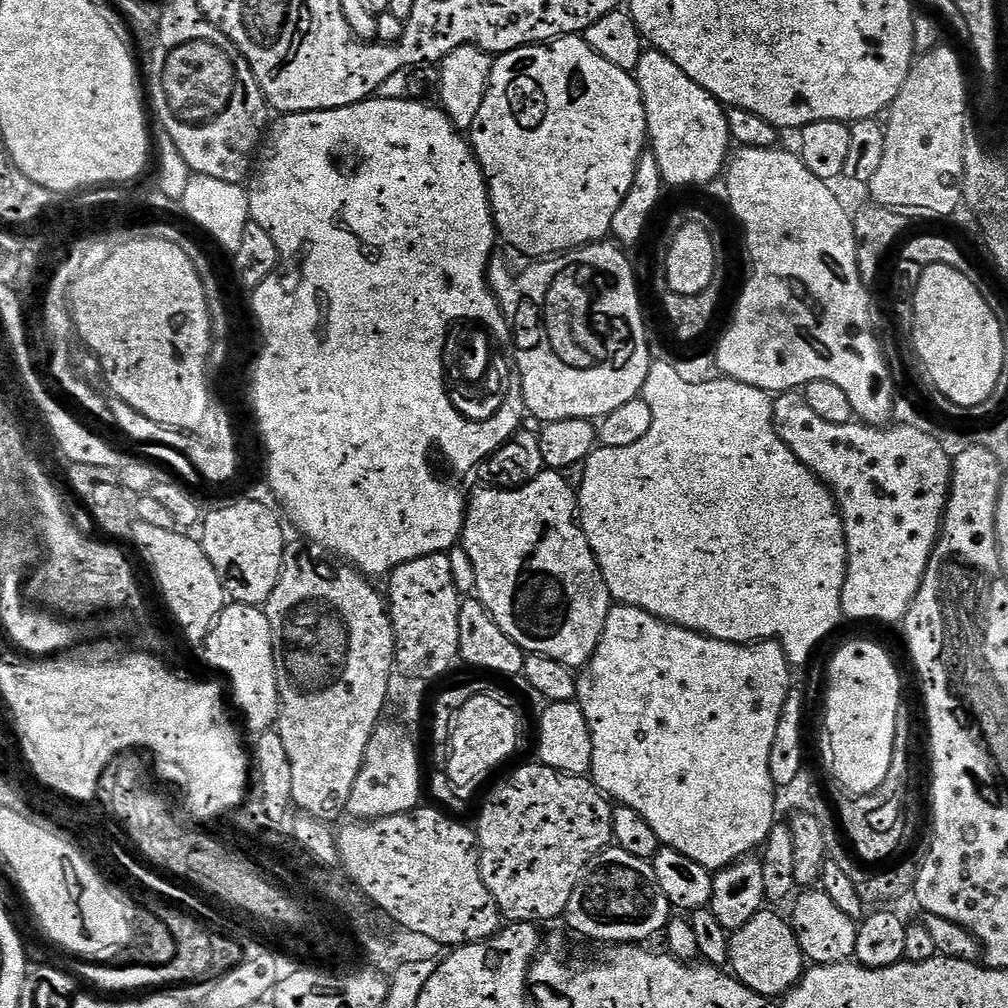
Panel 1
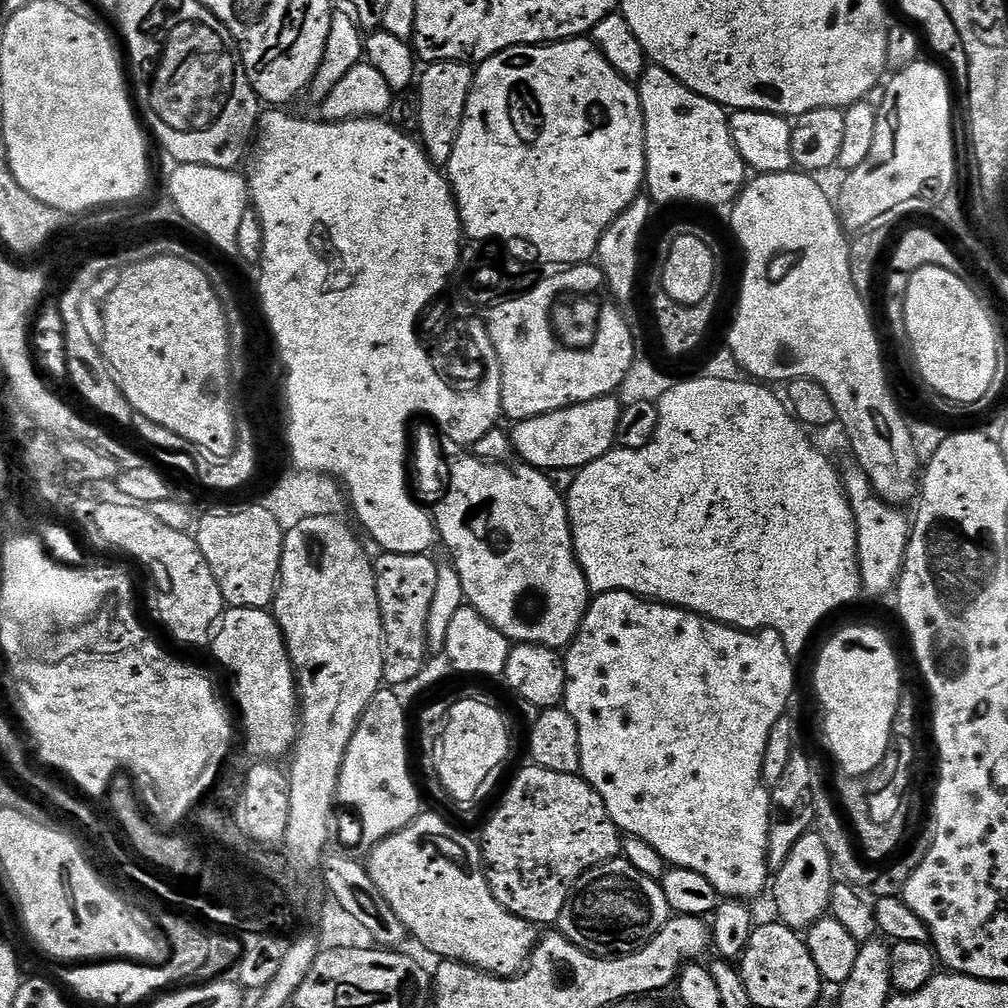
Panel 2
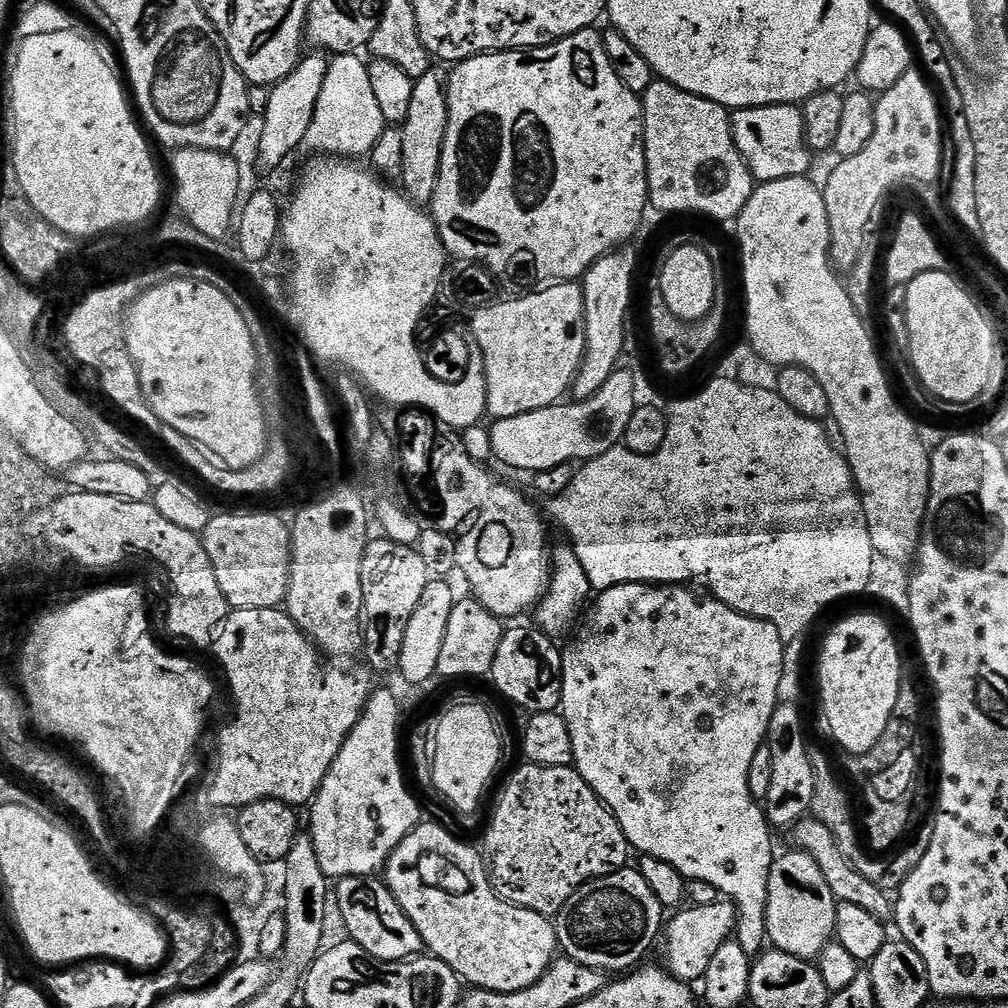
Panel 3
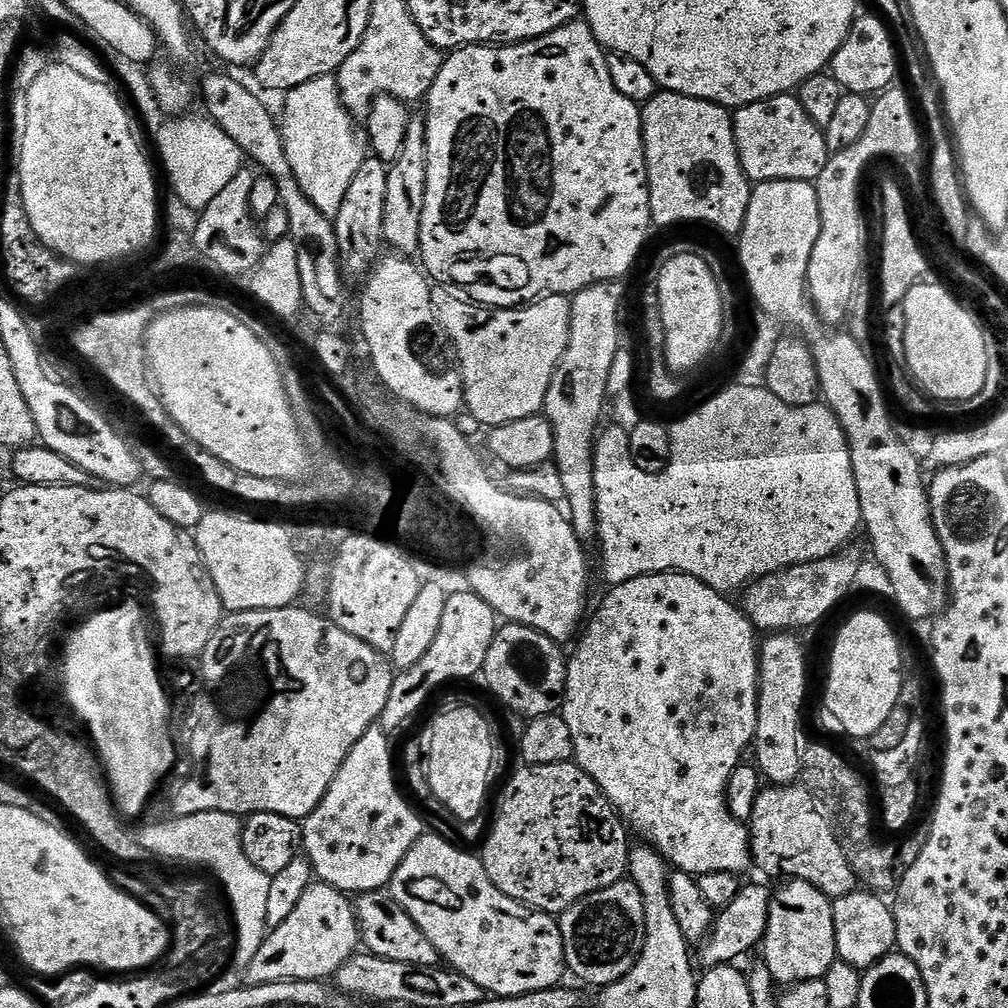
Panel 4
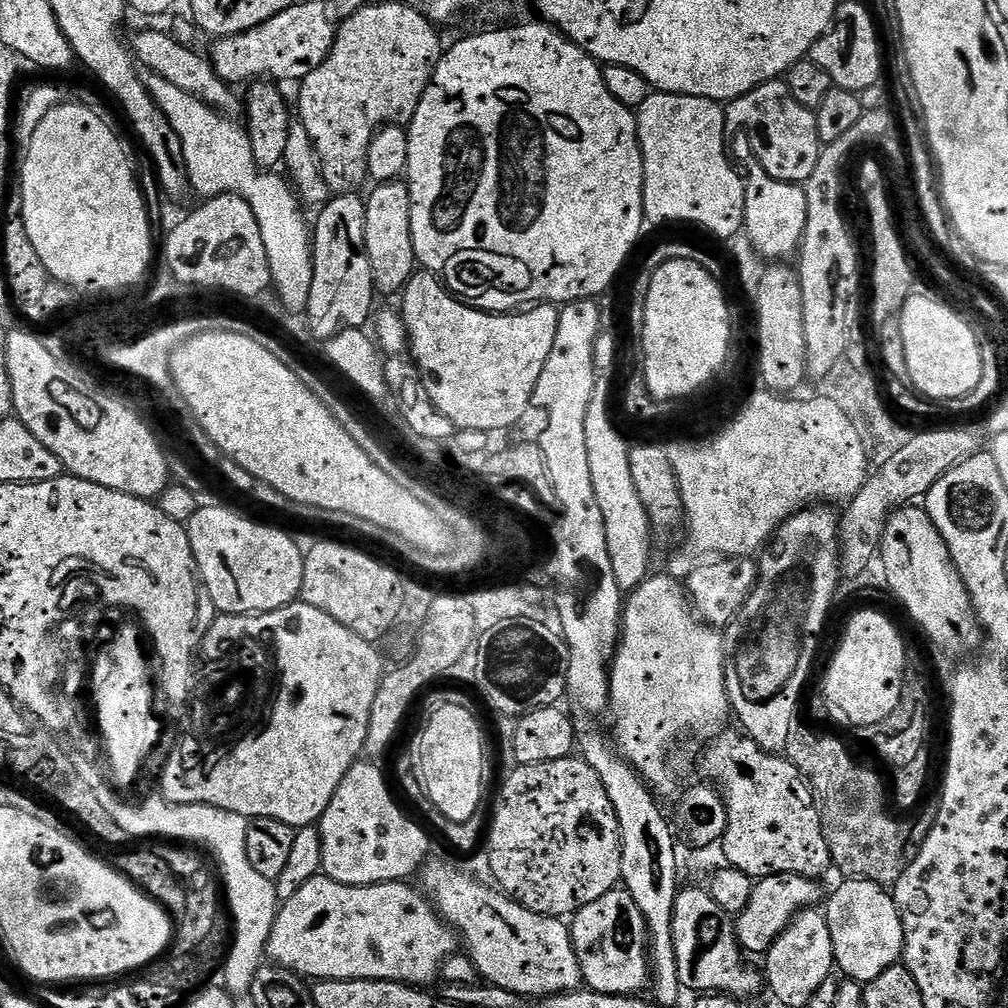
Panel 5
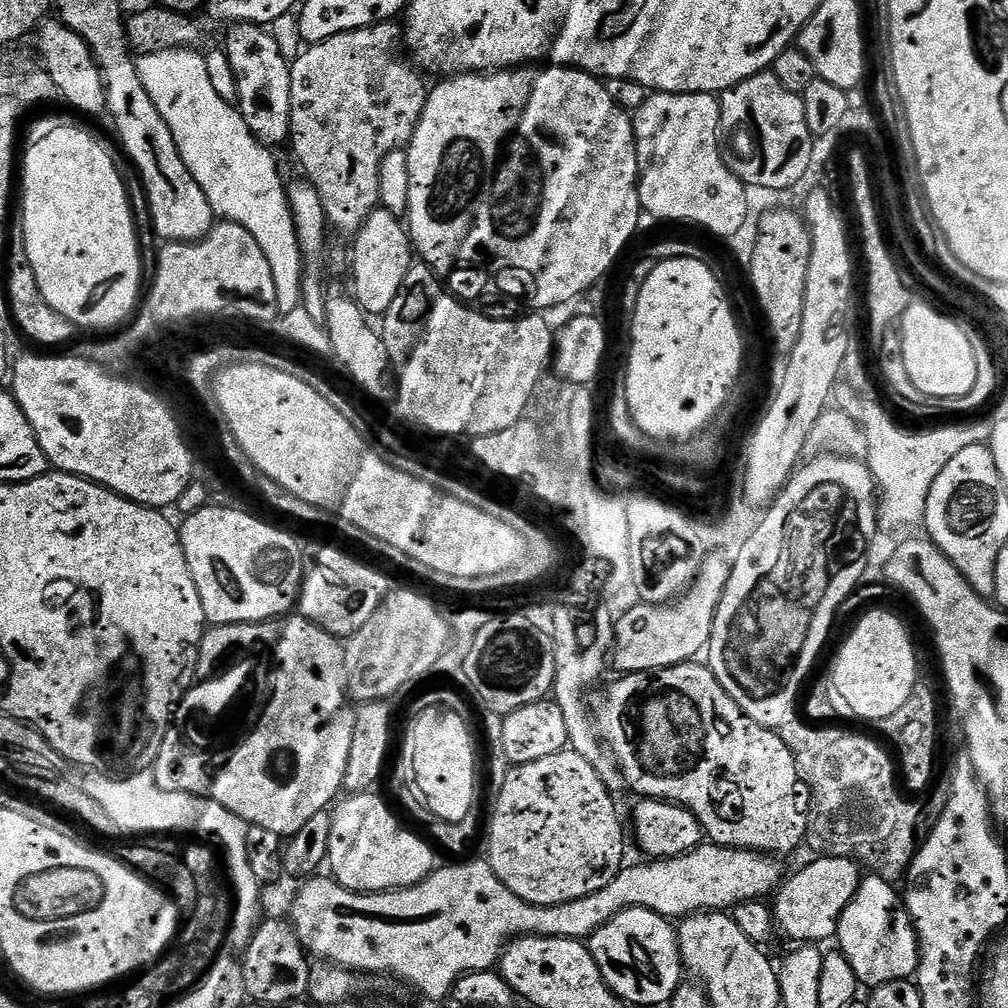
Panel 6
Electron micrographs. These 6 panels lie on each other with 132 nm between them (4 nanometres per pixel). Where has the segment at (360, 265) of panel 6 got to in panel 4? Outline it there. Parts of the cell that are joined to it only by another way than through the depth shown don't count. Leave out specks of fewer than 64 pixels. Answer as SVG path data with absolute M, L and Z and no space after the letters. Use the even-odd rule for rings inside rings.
M413 115L410 126L406 126L406 140L402 146L402 154L391 161L386 178L385 214L382 218L384 227L383 243L389 249L400 254L416 254L420 251L420 235L422 234L422 206L426 202L426 120L423 115Z

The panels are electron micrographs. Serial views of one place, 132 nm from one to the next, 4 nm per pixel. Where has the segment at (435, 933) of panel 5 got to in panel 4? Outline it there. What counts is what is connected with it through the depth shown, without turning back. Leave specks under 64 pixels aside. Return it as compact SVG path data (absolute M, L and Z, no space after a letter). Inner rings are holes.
M313 882L293 913L265 937L258 954L244 969L244 978L252 985L282 980L327 981L335 977L351 956L357 955L360 947L360 927L356 925L353 901L334 886Z

